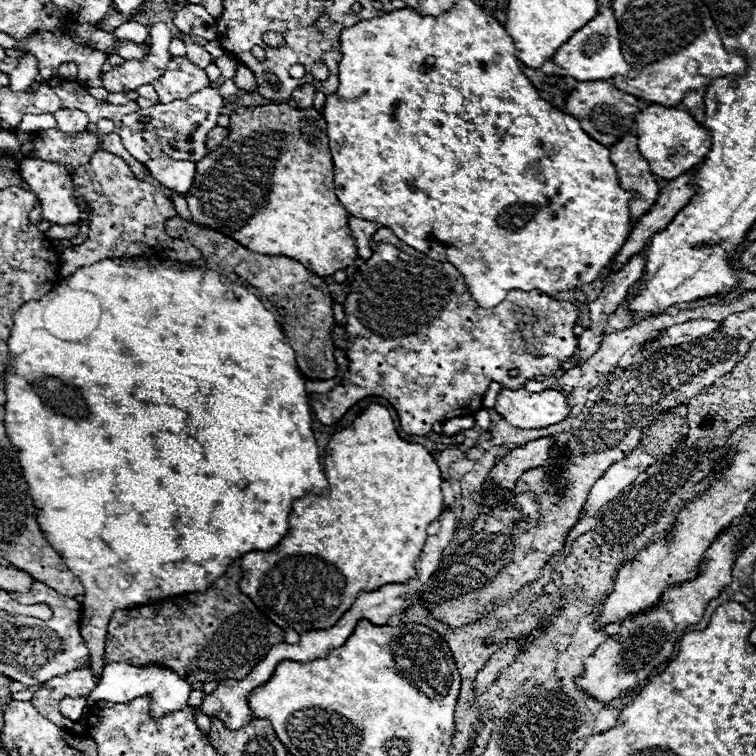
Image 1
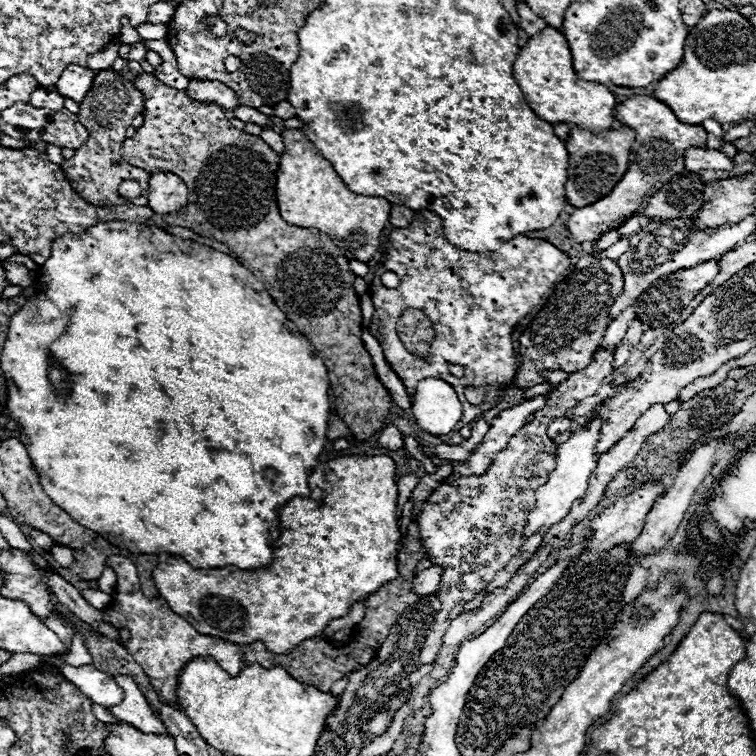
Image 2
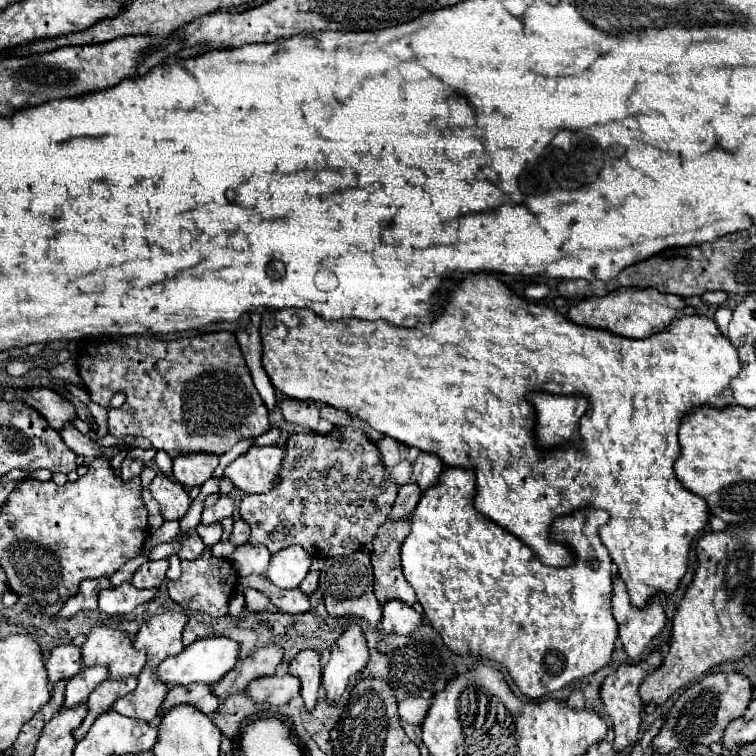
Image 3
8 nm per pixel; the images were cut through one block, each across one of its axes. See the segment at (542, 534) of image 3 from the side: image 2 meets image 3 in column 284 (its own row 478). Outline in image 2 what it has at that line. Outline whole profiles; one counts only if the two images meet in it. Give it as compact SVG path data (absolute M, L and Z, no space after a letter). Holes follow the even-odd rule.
M386 454L340 456L320 464L310 476L310 496L292 498L280 512L280 538L274 546L274 562L262 570L240 568L192 568L180 556L170 556L154 570L154 582L168 606L188 620L198 632L236 644L264 642L274 654L288 654L300 642L318 636L334 618L348 614L354 602L362 602L382 584L398 576L400 528L396 518L396 462Z

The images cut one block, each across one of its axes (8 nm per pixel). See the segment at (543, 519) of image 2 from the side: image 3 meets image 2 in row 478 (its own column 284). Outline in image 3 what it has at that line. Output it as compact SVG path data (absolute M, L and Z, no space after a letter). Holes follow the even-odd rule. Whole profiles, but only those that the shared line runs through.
M300 546L282 548L282 552L272 554L266 578L278 588L298 588L298 584L310 570L310 562L312 556L304 552L304 548Z

